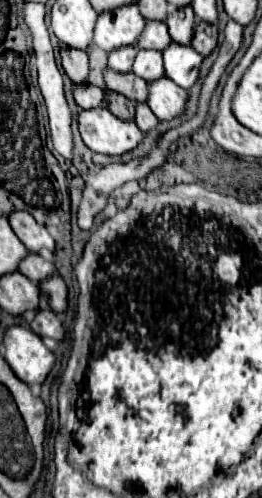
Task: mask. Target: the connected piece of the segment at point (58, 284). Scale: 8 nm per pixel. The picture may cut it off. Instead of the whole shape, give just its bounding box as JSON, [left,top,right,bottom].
[40,274,68,314]

